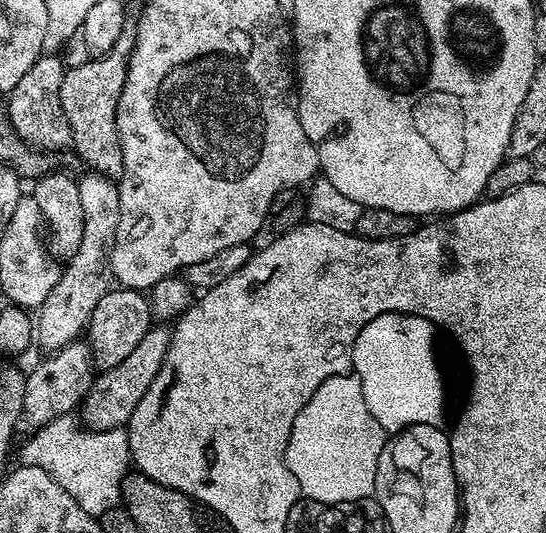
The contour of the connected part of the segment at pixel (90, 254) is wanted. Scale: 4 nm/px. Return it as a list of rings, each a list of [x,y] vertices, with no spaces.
[[[92,170],[84,174],[86,176],[82,175],[77,181],[79,199],[83,202],[83,242],[79,242],[79,250],[75,250],[73,257],[64,265],[61,277],[35,316],[35,336],[39,342],[41,339],[41,348],[45,354],[52,354],[74,343],[89,326],[92,311],[99,300],[111,289],[109,249],[117,240],[121,213],[119,187],[110,177],[101,176]]]

